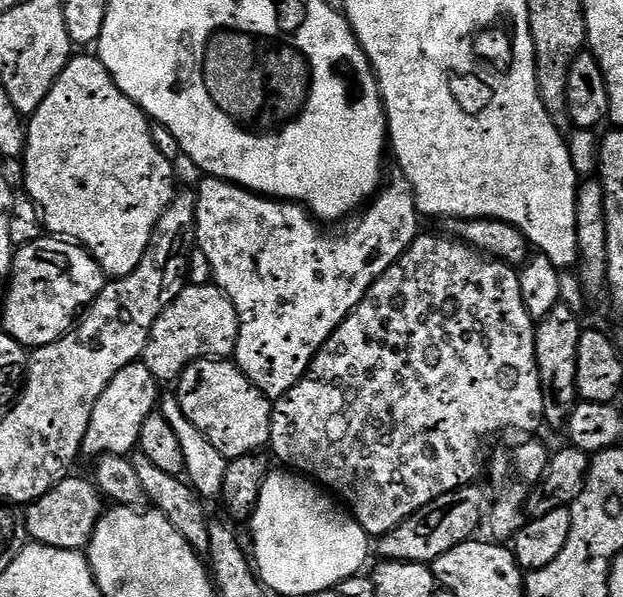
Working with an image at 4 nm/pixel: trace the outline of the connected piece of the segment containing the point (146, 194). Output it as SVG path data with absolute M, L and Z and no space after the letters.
M91 53L76 54L67 62L65 69L57 77L53 89L49 89L45 101L41 101L41 105L35 110L35 114L30 116L29 122L26 124L27 145L21 156L23 183L27 186L24 187L27 196L43 212L44 228L52 236L62 237L70 242L78 243L80 247L86 247L87 252L101 265L104 276L110 277L112 280L123 279L129 273L133 273L133 269L137 269L137 265L141 265L141 257L145 257L157 221L163 216L165 209L177 194L175 171L171 168L174 167L172 160L166 159L157 149L157 145L153 145L151 123L143 114L143 110L117 86L114 77L105 69L103 62L94 54L87 54Z

